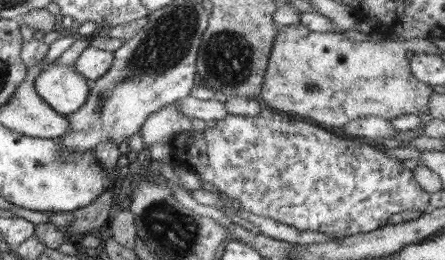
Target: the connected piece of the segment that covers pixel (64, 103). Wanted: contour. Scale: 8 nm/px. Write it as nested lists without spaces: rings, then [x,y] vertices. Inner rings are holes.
[[[50,63],[38,74],[34,88],[54,112],[68,117],[88,101],[90,81],[84,79],[73,64]]]

